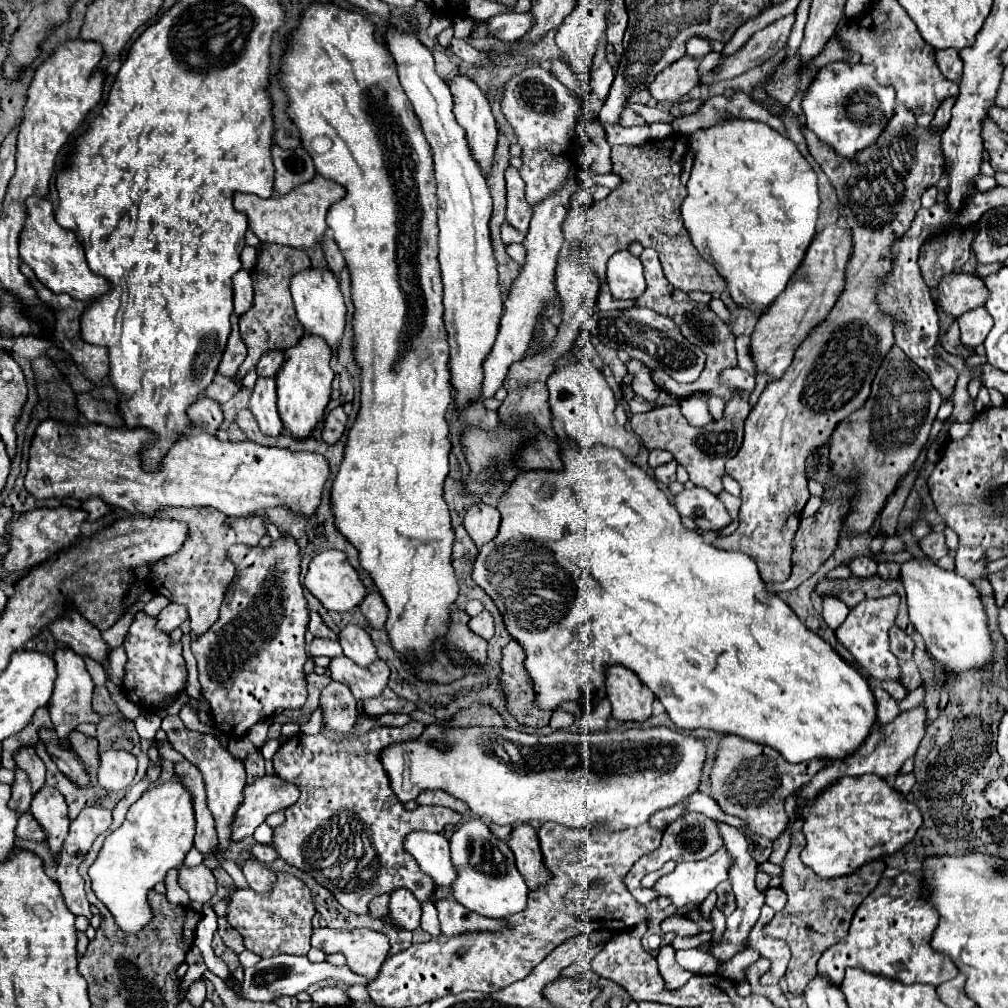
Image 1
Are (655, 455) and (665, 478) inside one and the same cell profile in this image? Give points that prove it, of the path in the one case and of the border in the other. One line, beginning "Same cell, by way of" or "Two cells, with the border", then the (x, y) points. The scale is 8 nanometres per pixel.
Two cells, with the border (654, 469), (658, 468), (658, 466), (663, 466), (664, 464), (671, 462), (673, 459)

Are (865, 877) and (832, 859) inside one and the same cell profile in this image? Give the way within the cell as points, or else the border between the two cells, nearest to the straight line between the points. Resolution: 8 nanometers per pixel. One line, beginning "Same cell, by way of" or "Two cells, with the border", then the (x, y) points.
Two cells, with the border (803, 833), (806, 843), (800, 858), (820, 878), (832, 879), (855, 874), (859, 867), (865, 866), (868, 862), (883, 859)

